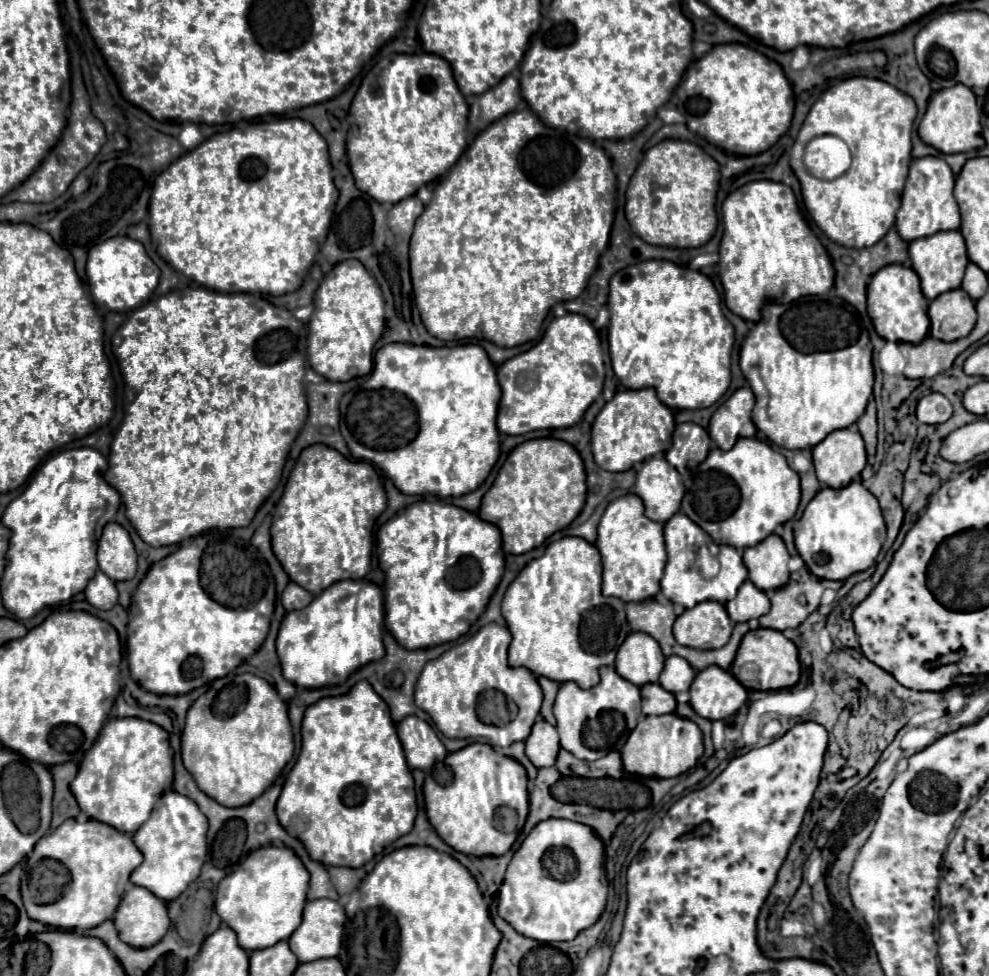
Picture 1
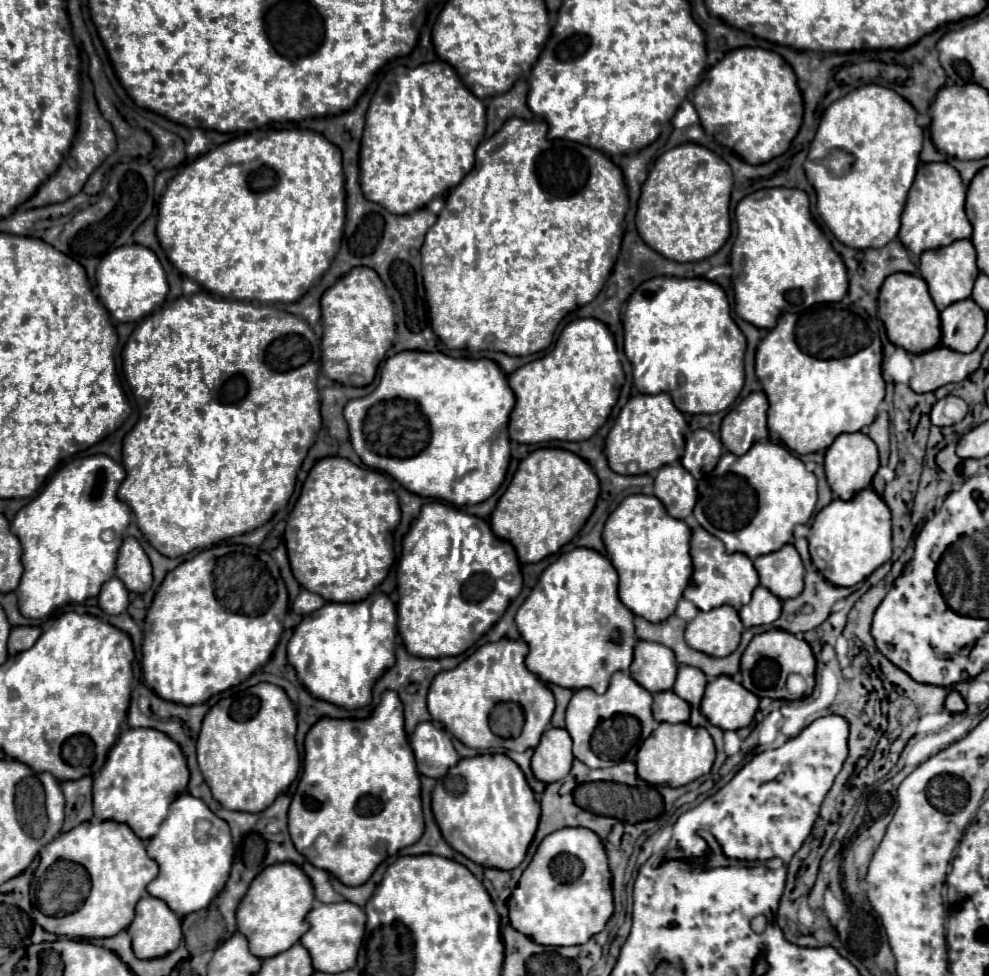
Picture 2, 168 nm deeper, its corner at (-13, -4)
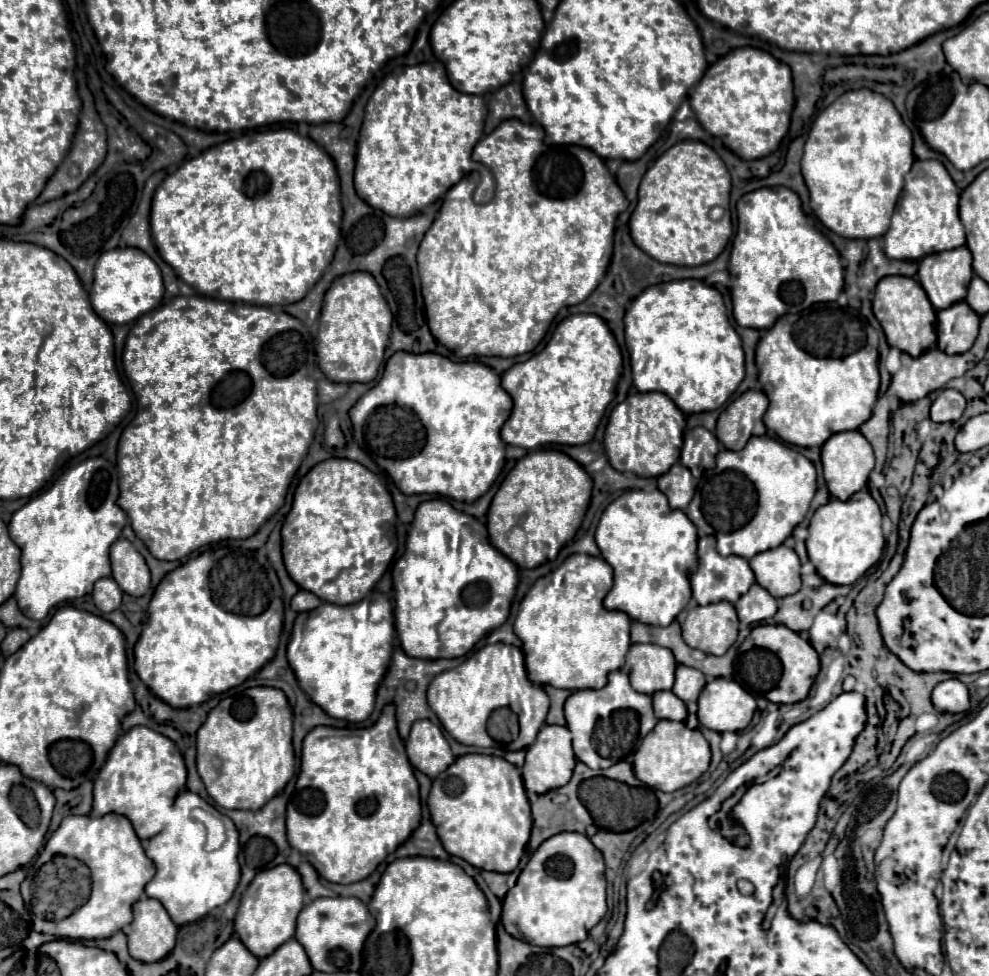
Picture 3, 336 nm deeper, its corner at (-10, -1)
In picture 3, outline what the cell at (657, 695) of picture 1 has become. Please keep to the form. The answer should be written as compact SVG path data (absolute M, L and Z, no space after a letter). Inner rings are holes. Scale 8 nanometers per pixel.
M673 691L653 693L653 711L655 711L657 719L685 721L685 717L687 717L685 703L679 697L675 697Z

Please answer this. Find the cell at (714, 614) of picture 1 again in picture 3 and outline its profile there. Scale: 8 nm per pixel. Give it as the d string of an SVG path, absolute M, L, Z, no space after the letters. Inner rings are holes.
M719 601L705 607L689 609L683 623L683 639L689 647L711 655L725 655L735 643L739 619L731 603Z

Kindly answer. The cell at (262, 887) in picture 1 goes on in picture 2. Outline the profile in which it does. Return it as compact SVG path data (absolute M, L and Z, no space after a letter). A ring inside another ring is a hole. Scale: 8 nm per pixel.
M276 864L262 870L250 884L246 896L242 898L236 920L238 932L248 938L250 952L258 958L270 958L286 948L294 946L300 936L310 928L306 924L306 914L314 902L314 888L310 878L296 864Z

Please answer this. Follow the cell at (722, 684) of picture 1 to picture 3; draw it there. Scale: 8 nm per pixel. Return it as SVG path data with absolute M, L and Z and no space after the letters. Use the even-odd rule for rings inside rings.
M713 679L699 695L699 723L717 733L743 731L755 713L755 697L731 679Z

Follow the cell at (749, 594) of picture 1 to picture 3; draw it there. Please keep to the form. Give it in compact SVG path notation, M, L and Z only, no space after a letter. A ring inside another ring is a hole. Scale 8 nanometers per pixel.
M755 583L735 603L735 611L739 615L739 621L743 621L743 623L757 623L757 621L763 621L763 619L775 615L777 601L761 585Z

